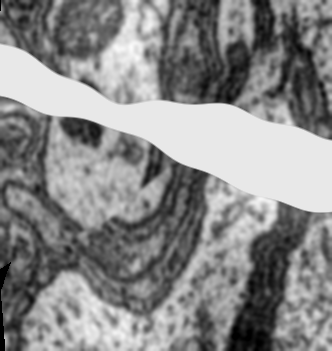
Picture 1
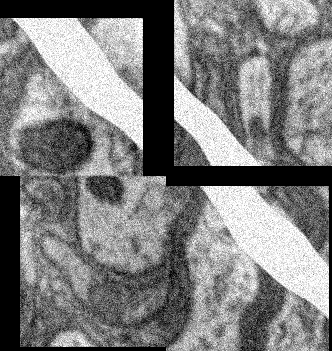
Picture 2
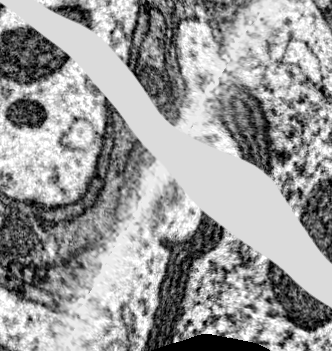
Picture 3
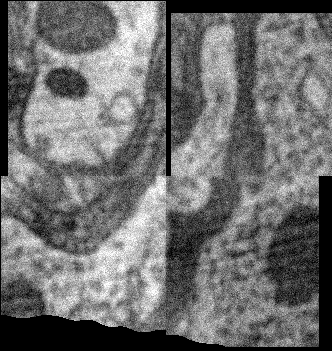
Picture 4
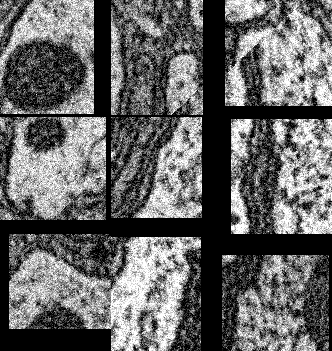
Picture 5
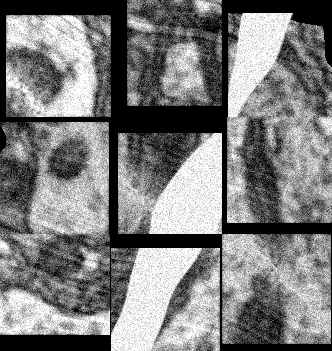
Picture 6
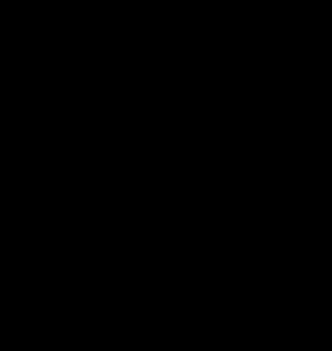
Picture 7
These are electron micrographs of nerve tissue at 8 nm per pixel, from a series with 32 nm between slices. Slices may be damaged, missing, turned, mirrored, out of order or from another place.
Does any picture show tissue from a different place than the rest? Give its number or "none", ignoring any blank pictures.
none

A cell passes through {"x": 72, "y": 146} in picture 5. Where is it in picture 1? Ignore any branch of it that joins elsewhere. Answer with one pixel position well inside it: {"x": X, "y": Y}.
{"x": 94, "y": 14}

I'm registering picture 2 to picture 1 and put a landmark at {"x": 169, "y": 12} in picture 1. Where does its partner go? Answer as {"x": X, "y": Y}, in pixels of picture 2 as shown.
{"x": 193, "y": 73}

